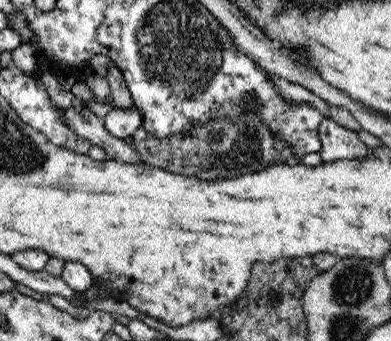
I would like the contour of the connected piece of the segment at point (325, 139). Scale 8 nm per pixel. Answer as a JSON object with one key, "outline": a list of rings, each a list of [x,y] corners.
{"outline":[[[324,117],[320,123],[320,154],[323,162],[365,158],[372,150],[361,141],[358,132],[341,127],[331,118]]]}

